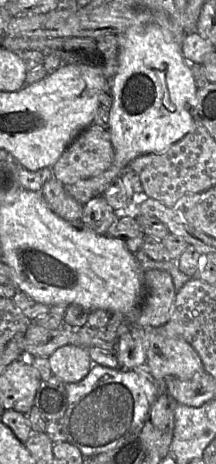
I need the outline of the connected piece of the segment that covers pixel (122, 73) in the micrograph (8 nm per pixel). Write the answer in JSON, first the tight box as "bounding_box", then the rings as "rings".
{"bounding_box":[65,24,197,205],"rings":[[[157,24],[135,26],[120,34],[118,68],[111,80],[113,103],[110,108],[110,133],[114,148],[114,160],[110,168],[97,176],[65,186],[67,192],[82,205],[101,196],[103,189],[137,157],[160,153],[185,137],[193,128],[197,86],[190,68],[182,54],[181,43]]]}

